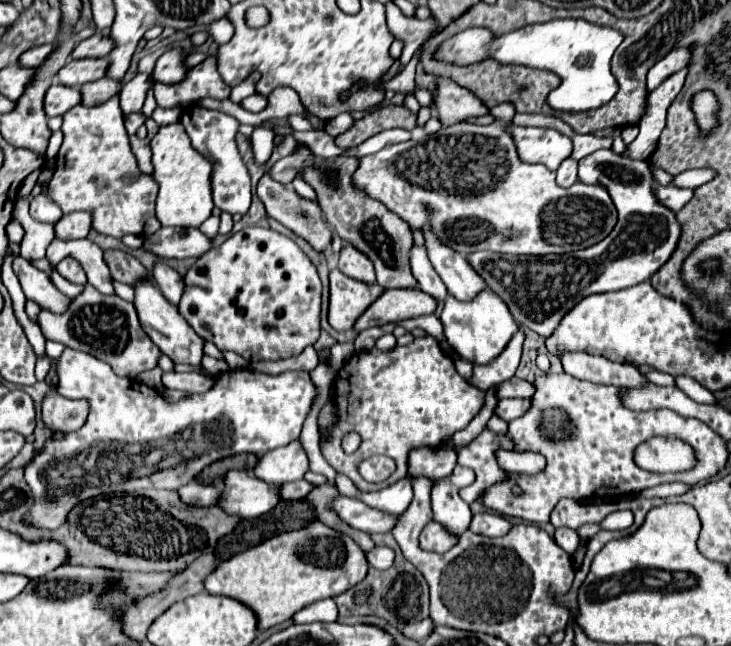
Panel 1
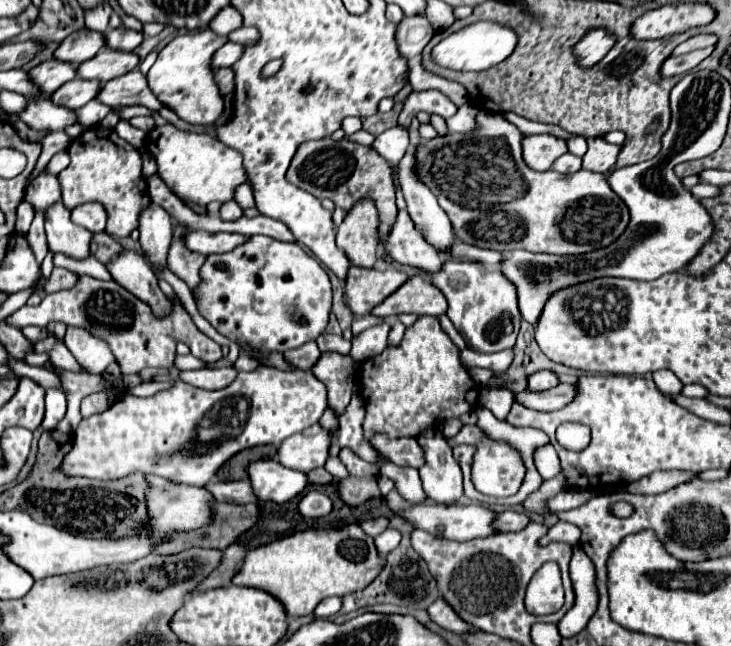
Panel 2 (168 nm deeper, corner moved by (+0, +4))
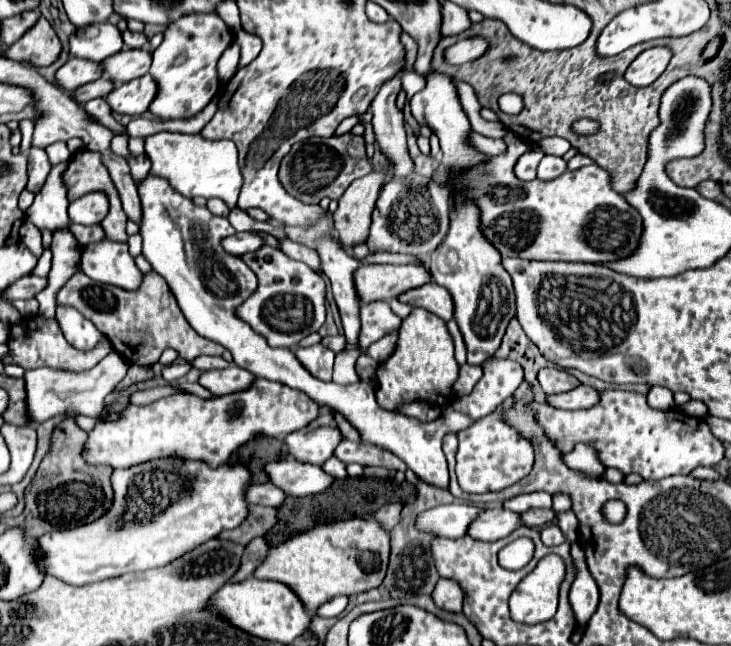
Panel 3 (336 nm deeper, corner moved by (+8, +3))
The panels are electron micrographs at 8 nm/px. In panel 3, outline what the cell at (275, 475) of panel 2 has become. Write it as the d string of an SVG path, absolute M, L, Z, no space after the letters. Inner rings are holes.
M292 457L280 459L266 465L270 481L278 487L284 487L288 495L304 497L314 493L324 493L336 479L322 471L322 467L312 463L302 463Z

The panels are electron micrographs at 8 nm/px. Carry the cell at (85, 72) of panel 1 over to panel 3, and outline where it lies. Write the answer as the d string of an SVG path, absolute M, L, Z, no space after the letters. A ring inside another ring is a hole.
M122 49L104 61L104 75L116 85L124 85L136 77L146 75L150 65L152 53L148 49Z

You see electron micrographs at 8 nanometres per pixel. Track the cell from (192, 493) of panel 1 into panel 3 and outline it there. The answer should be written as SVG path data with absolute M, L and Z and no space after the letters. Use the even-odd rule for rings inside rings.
M264 483L264 485L250 485L246 491L246 499L252 505L270 505L270 507L280 507L284 503L288 495L272 485L272 483Z

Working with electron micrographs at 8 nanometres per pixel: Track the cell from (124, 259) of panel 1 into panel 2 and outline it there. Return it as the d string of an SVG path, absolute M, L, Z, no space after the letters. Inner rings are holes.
M100 232L92 238L92 254L96 260L100 260L102 264L108 264L112 258L120 256L124 252L124 248L106 232Z

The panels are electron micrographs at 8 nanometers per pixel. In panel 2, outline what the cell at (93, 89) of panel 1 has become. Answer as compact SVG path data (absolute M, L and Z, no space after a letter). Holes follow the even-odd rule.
M132 70L124 76L118 76L114 80L108 80L98 96L98 102L106 104L106 106L132 106L132 104L144 104L152 110L166 110L166 106L152 94L152 90L148 90L146 84L146 76L142 76L138 70Z

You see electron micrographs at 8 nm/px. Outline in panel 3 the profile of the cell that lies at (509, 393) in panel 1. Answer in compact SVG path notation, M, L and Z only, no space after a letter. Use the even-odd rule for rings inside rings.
M550 367L550 369L542 369L538 373L538 381L544 389L546 395L554 395L554 393L564 393L564 391L570 391L570 389L576 389L580 385L580 381L570 375L568 371L562 371L562 369L556 369L556 367Z

